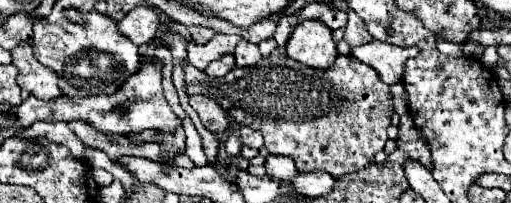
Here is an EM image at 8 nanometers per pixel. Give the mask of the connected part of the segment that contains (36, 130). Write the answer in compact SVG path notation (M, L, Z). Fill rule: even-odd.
M34 122L30 128L18 132L20 138L46 138L50 142L58 142L70 148L72 156L78 160L86 160L86 144L68 128L66 122Z

